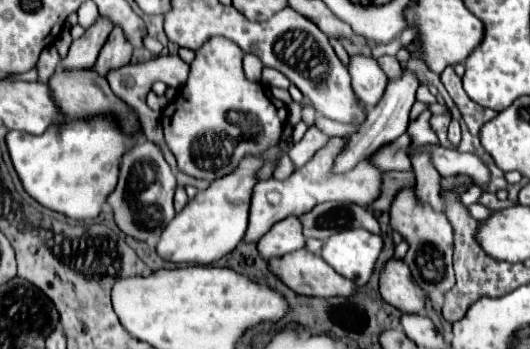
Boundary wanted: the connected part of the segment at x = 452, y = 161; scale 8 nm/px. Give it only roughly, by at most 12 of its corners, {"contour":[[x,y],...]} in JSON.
{"contour":[[434,146],[432,162],[440,176],[468,174],[476,184],[490,180],[474,154]]}

